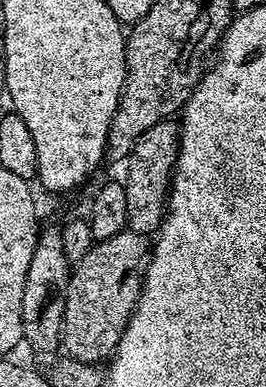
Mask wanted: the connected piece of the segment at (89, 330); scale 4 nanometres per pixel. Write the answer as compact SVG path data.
M126 227L119 235L94 243L91 251L72 266L61 332L63 349L68 356L97 363L115 353L116 344L137 306L150 252L150 238Z

